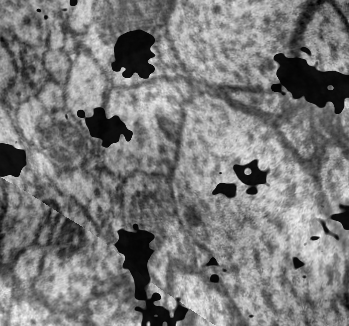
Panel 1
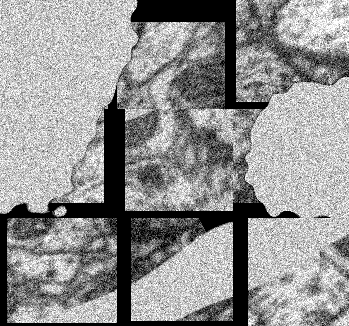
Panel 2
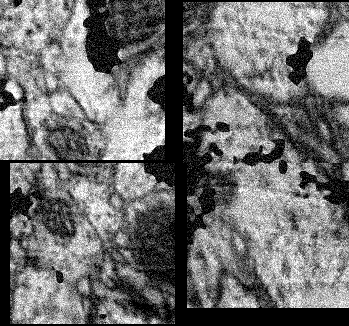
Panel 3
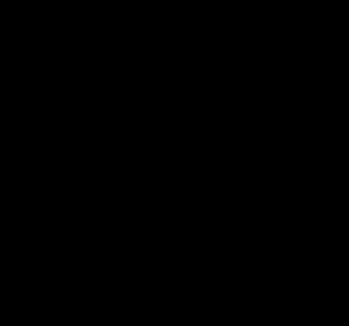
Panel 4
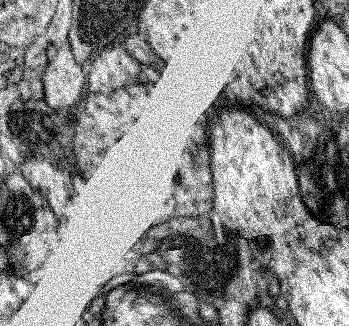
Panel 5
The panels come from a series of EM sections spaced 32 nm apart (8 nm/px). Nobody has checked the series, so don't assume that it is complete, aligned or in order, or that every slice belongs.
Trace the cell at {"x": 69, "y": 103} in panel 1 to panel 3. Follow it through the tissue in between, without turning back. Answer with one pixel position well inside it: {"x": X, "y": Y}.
{"x": 97, "y": 92}

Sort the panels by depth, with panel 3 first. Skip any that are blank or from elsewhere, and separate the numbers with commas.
3, 5, 2, 1

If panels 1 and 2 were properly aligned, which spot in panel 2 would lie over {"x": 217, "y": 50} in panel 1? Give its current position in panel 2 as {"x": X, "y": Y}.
{"x": 252, "y": 78}

